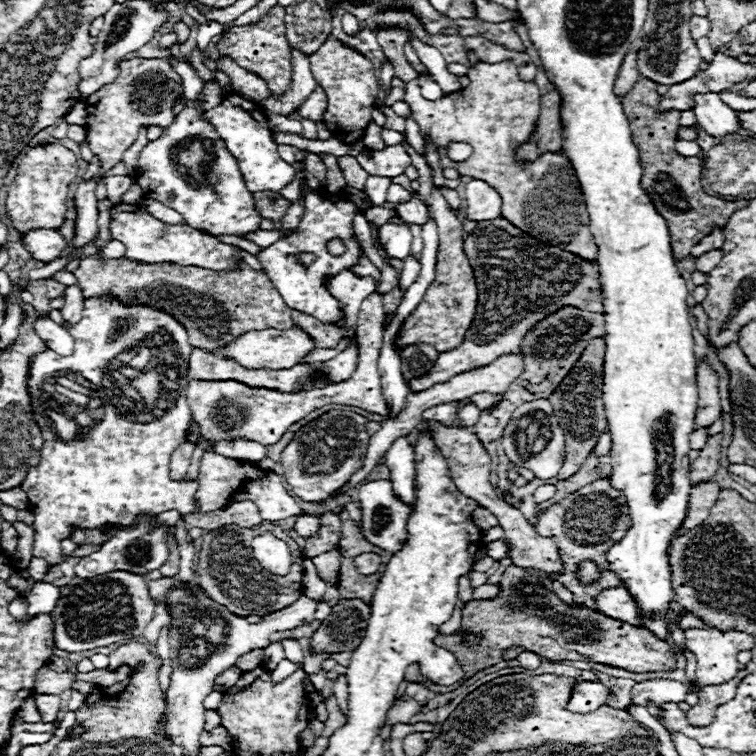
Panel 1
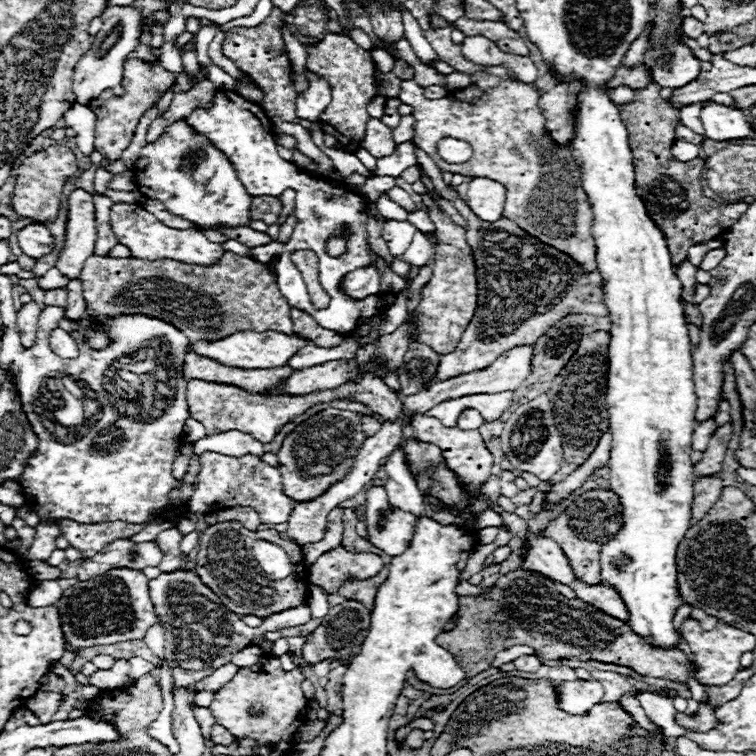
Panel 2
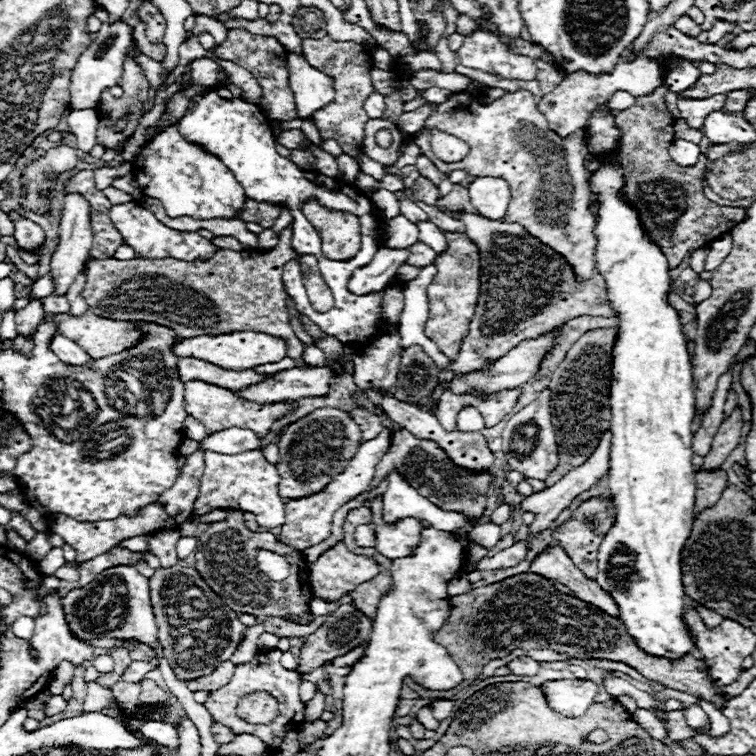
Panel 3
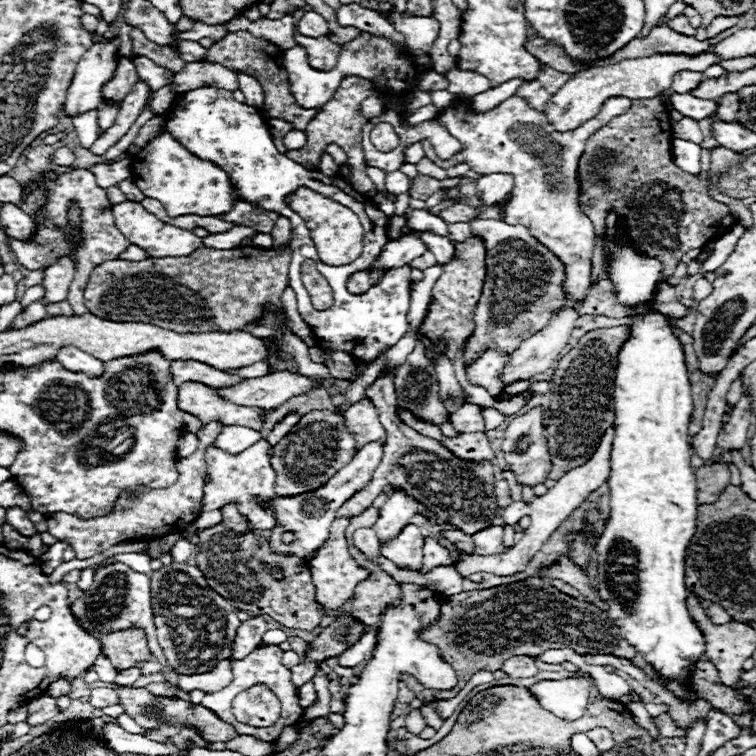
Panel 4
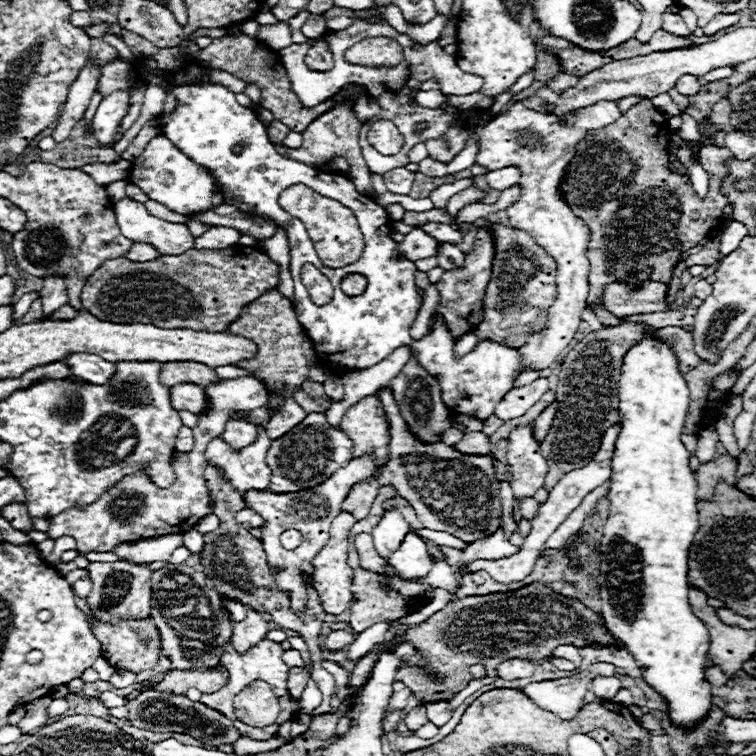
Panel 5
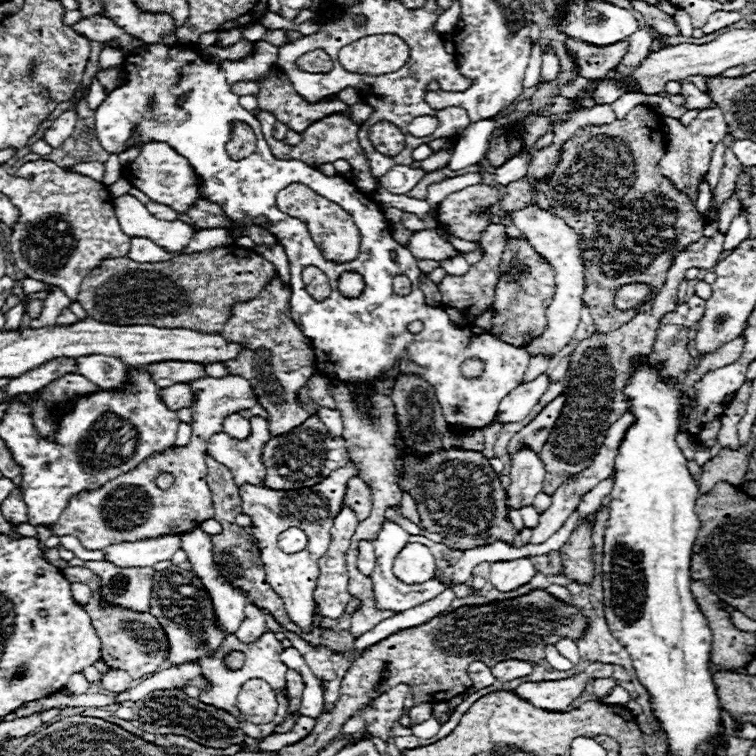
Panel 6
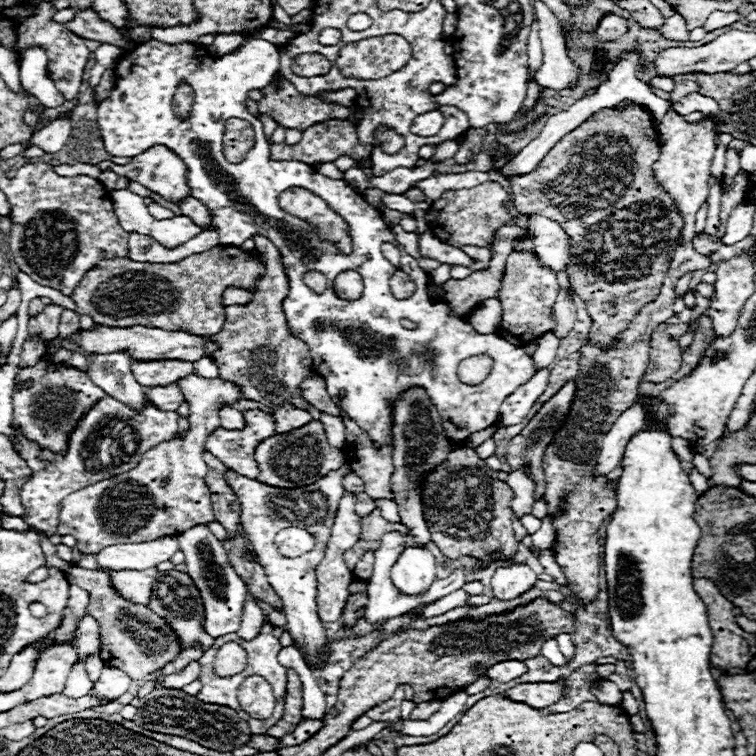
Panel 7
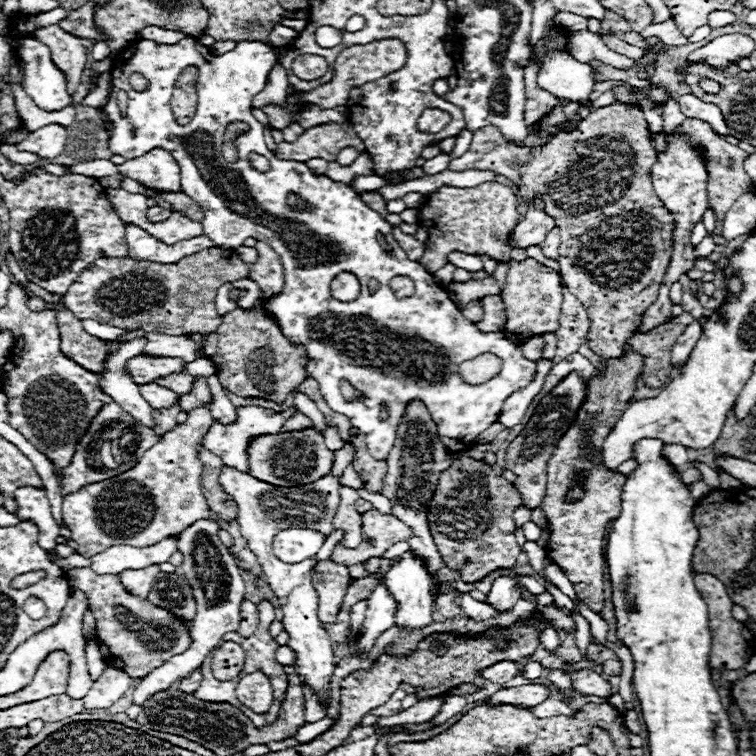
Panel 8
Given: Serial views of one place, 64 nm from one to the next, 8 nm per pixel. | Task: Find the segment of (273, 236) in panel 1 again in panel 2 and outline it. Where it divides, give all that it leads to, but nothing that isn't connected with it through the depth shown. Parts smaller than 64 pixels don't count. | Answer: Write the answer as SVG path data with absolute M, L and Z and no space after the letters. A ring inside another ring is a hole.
M224 228L220 232L234 238L234 240L238 240L238 242L242 242L248 248L266 246L266 244L272 242L272 238L266 232L258 232L258 230L252 230L252 228Z

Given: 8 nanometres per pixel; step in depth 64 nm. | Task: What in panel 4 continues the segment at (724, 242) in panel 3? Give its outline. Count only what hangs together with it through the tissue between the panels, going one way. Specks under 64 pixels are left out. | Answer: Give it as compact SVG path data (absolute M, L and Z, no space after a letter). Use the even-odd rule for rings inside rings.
M736 224L730 232L722 234L722 236L714 242L712 254L710 254L708 260L704 262L704 272L714 272L716 268L720 268L720 266L726 262L726 258L728 258L730 252L734 250L738 238L742 236L742 232L744 232L744 228L742 228L740 224Z

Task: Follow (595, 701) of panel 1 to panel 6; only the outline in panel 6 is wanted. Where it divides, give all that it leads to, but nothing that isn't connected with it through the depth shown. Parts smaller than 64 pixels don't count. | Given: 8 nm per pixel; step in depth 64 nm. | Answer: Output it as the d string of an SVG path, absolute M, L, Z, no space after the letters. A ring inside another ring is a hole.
M594 662L584 672L564 678L564 680L546 680L546 682L526 682L514 692L530 704L550 710L550 712L568 712L574 700L582 694L582 688L590 678L608 678L614 672L614 664Z

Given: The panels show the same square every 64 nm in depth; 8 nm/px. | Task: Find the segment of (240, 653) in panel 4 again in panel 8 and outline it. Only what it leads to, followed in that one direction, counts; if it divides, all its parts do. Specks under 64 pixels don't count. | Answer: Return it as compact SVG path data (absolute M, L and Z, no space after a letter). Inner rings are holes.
M244 600L242 608L240 608L240 614L242 614L242 620L240 620L238 634L240 636L252 636L256 626L258 626L258 608L256 608L256 604L250 602L250 600Z

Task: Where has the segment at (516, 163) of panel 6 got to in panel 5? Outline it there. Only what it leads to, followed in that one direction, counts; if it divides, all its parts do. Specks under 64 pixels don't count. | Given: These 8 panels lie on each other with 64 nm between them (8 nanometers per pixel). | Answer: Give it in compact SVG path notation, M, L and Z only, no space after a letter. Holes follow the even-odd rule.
M504 168L504 170L494 170L486 174L486 184L490 190L502 192L506 188L510 188L512 184L516 184L520 178L520 170L518 168Z

